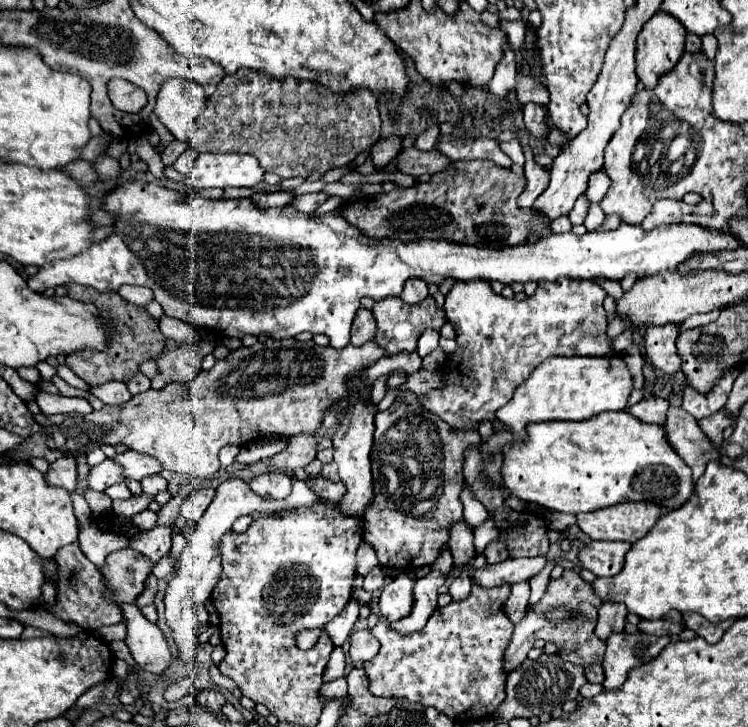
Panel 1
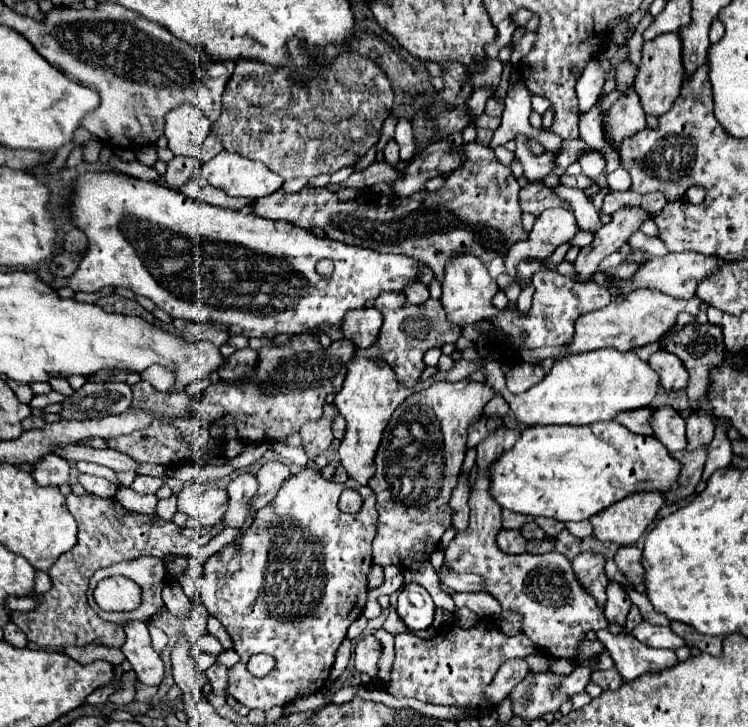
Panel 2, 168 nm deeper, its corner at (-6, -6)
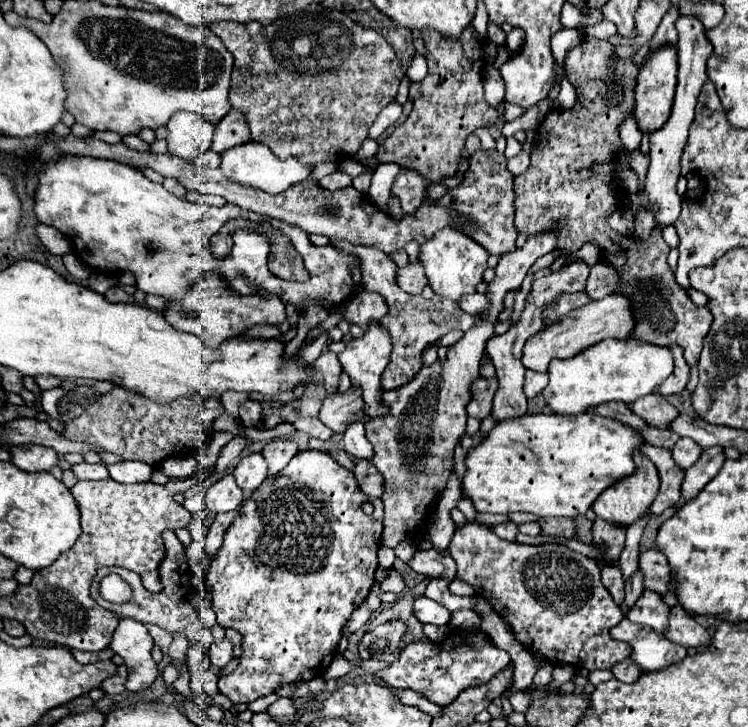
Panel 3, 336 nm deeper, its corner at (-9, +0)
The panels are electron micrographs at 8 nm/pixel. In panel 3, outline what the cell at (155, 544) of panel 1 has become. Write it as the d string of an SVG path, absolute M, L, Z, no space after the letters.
M194 495L190 499L184 501L184 509L188 509L192 515L202 515L206 513L206 503L204 503L204 495Z

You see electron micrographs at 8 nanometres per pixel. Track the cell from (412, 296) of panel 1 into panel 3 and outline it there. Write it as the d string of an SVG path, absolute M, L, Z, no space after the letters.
M408 263L398 271L398 285L410 293L410 295L420 295L422 289L428 285L426 275L422 271L420 263Z

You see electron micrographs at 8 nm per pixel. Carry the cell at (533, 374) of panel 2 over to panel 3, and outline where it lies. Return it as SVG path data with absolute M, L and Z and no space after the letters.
M526 371L526 381L524 381L524 393L528 397L536 397L544 387L548 385L548 375L546 373L536 373L536 371Z

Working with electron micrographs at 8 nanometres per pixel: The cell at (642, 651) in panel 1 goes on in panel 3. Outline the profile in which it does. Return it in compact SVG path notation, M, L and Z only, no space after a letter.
M622 619L610 629L610 635L630 647L630 659L634 659L642 671L660 671L662 667L670 667L686 657L682 645L676 645L650 627L632 623L630 619Z

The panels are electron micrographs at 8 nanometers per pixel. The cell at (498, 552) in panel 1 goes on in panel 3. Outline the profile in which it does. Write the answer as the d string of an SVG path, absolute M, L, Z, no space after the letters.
M508 521L508 523L502 523L502 525L496 525L494 529L496 529L496 533L498 533L502 539L508 539L508 541L516 541L516 535L518 535L518 527L516 527L512 521Z

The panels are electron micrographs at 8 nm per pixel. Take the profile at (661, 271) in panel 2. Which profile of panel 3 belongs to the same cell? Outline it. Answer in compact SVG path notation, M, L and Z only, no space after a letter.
M598 261L590 269L590 277L588 277L588 283L586 283L586 293L594 301L604 299L606 295L610 295L618 289L618 283L620 283L620 273L612 265Z

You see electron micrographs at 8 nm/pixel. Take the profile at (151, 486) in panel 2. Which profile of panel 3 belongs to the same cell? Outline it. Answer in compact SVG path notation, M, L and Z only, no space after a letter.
M122 461L108 465L110 477L118 483L146 483L152 477L152 467L142 461Z

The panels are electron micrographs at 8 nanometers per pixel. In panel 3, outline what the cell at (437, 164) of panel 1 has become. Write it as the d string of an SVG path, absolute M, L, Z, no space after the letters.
M336 171L336 173L332 173L332 175L326 175L326 177L320 179L318 183L320 183L324 189L334 191L334 189L350 187L350 185L352 185L352 177L350 177L348 173L344 173L344 171Z

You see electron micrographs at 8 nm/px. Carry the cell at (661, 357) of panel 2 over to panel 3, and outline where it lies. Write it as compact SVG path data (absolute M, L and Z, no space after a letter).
M674 345L674 347L670 347L670 351L672 351L672 357L674 357L674 371L672 371L670 377L660 385L660 393L662 393L662 395L680 393L680 391L686 387L688 379L690 379L690 369L688 369L688 365L686 365L686 361L684 361L684 357L682 357L682 347Z

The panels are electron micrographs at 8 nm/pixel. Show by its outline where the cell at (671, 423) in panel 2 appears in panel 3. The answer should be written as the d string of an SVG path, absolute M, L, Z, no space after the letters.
M650 393L634 403L630 403L630 409L642 417L650 427L670 431L670 419L676 419L680 413L674 405L670 405L662 395Z

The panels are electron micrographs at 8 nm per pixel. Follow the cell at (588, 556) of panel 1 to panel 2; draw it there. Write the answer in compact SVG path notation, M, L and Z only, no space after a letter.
M621 547L615 555L615 563L627 575L633 585L641 585L645 581L645 569L641 565L641 551L637 547Z

